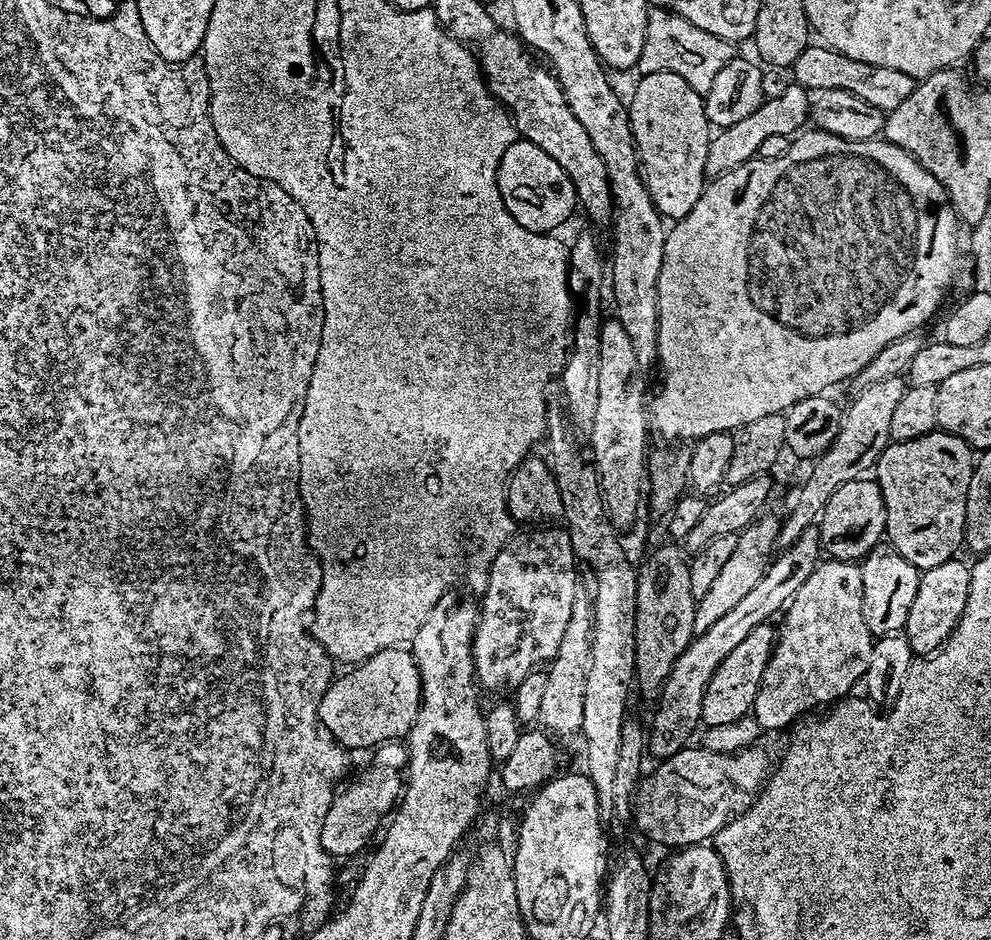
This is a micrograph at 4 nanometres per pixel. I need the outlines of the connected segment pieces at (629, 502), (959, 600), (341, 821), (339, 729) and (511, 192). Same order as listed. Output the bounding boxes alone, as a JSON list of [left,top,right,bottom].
[[590,318,650,530],[902,558,972,658],[322,766,402,858],[320,646,420,750],[498,138,578,234]]

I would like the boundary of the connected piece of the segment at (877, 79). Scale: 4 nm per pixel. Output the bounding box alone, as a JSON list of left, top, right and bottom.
[790,46,917,114]

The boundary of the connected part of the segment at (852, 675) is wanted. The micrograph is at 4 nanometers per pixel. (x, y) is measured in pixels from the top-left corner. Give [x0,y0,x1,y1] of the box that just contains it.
[767,558,875,688]

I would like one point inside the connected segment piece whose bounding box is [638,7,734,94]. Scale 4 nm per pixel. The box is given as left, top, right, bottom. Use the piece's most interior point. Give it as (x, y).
(672, 43)

